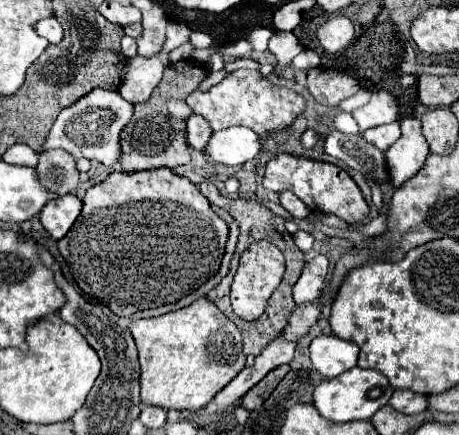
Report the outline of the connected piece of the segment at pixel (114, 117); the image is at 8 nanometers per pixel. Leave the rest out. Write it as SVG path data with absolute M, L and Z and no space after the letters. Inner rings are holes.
M93 89L85 97L81 97L75 105L63 109L45 141L45 151L47 149L65 149L69 151L75 159L87 157L91 161L97 161L105 167L111 167L119 163L121 157L121 131L123 127L131 121L133 115L133 105L127 103L117 91L105 91L105 89Z

